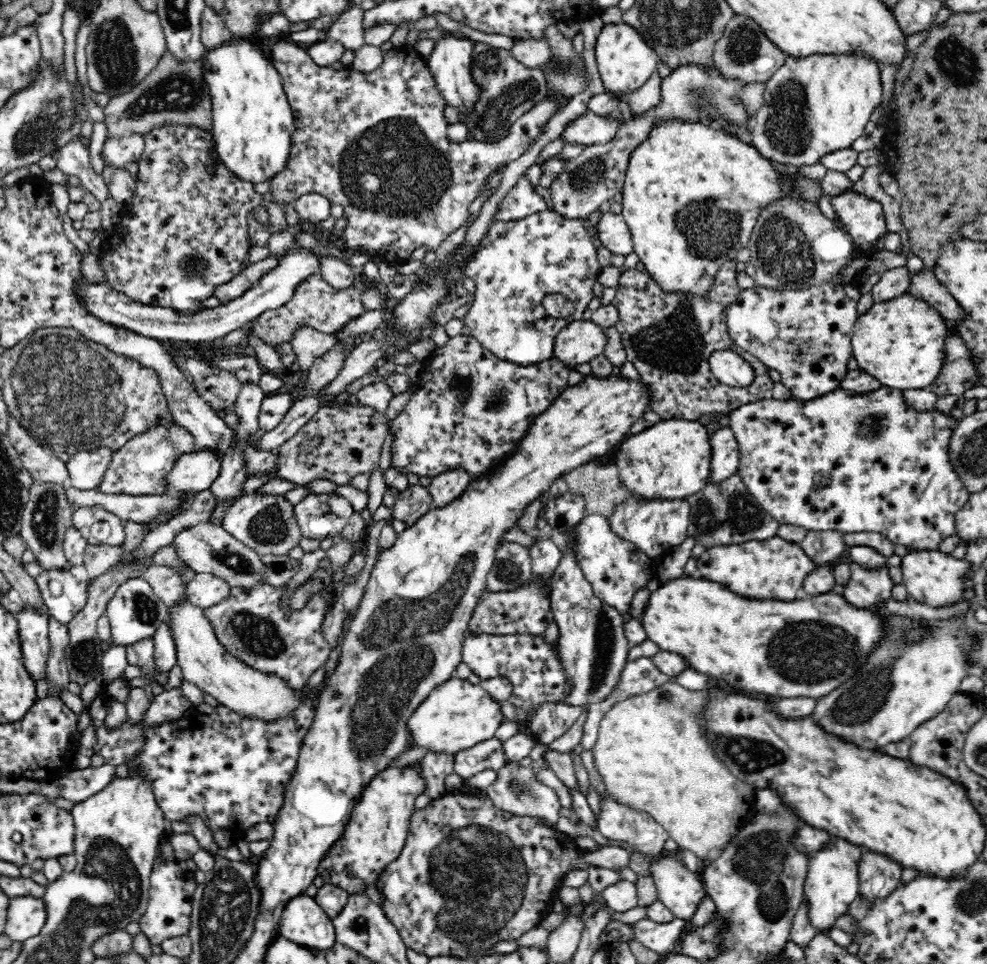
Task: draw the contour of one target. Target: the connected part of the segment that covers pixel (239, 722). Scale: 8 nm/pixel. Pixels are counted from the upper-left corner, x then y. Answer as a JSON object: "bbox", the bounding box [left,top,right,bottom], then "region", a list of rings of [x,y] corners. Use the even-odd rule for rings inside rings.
{"bbox":[93,697,314,842],"region":[[[311,697],[306,699],[291,717],[284,717],[273,723],[244,717],[219,704],[211,714],[202,714],[192,708],[179,719],[147,729],[142,729],[140,723],[123,723],[117,729],[108,731],[104,723],[100,724],[96,730],[98,742],[93,749],[114,766],[128,762],[131,764],[131,774],[136,772],[136,767],[141,766],[143,772],[147,772],[152,780],[158,806],[163,810],[168,822],[184,821],[188,814],[195,814],[201,816],[204,824],[211,830],[226,828],[232,834],[232,840],[236,842],[250,826],[258,822],[273,823],[278,816],[284,802],[285,786],[297,770],[299,750],[314,717]]]}

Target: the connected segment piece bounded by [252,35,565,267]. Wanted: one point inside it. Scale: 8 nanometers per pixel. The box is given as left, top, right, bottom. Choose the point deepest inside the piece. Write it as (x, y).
(376, 143)

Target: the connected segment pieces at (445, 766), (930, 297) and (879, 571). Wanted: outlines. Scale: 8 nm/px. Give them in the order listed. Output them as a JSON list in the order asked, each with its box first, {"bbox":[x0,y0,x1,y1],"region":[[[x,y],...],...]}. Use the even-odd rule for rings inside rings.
[{"bbox":[416,751,455,799],"region":[[[430,751],[416,765],[427,783],[428,794],[434,799],[447,791],[444,778],[455,772],[455,755]]]},{"bbox":[906,267,964,321],"region":[[[924,267],[921,271],[910,273],[910,286],[906,288],[908,295],[928,303],[934,307],[947,321],[964,319],[964,311],[950,291],[936,278],[933,269]]]},{"bbox":[842,559,894,608],"region":[[[848,559],[850,576],[847,583],[844,585],[842,597],[846,599],[850,605],[856,608],[866,608],[878,604],[879,602],[888,601],[891,599],[891,591],[894,588],[894,581],[888,574],[889,564],[884,562],[884,566],[880,568],[864,568],[859,562],[854,562]]]}]

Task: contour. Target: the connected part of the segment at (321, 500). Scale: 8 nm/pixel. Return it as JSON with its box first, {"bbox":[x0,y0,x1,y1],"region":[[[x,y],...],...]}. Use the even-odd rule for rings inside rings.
{"bbox":[294,493,354,541],"region":[[[312,493],[294,505],[294,512],[303,537],[323,541],[340,535],[354,510],[350,502],[337,493]]]}

